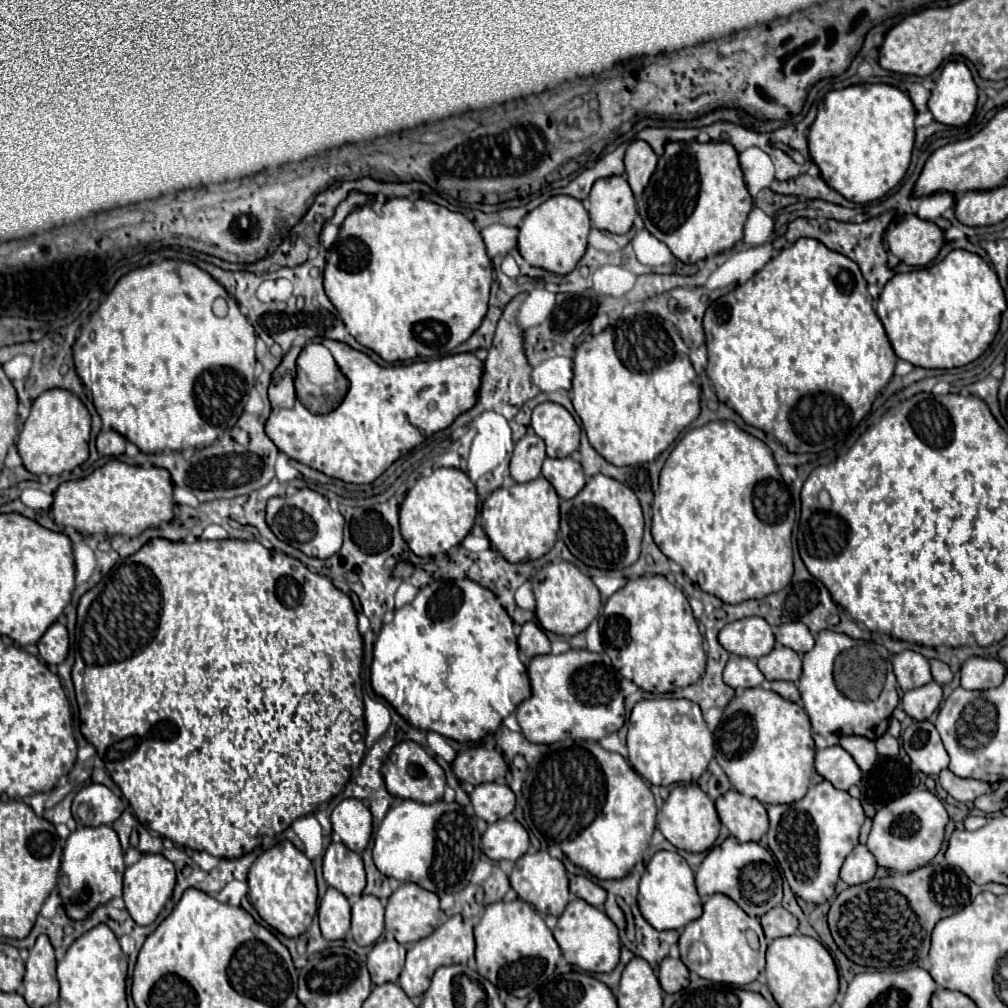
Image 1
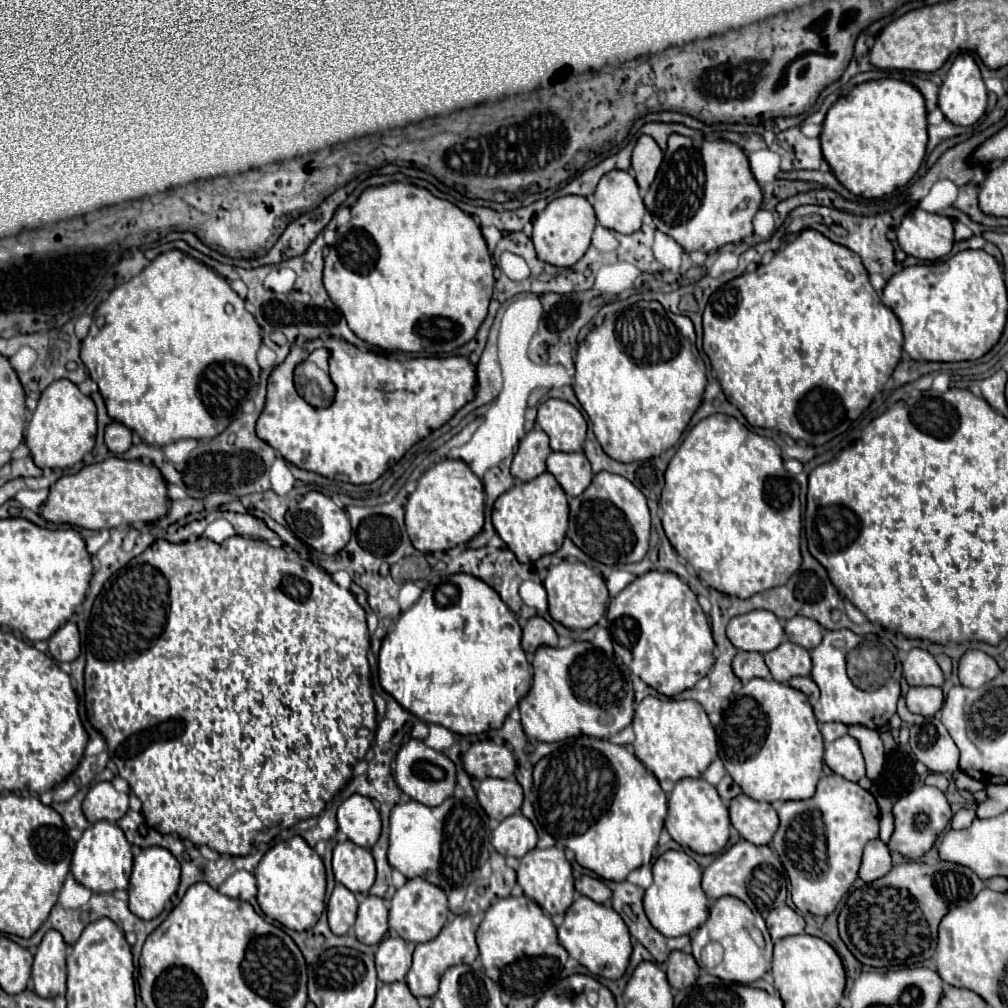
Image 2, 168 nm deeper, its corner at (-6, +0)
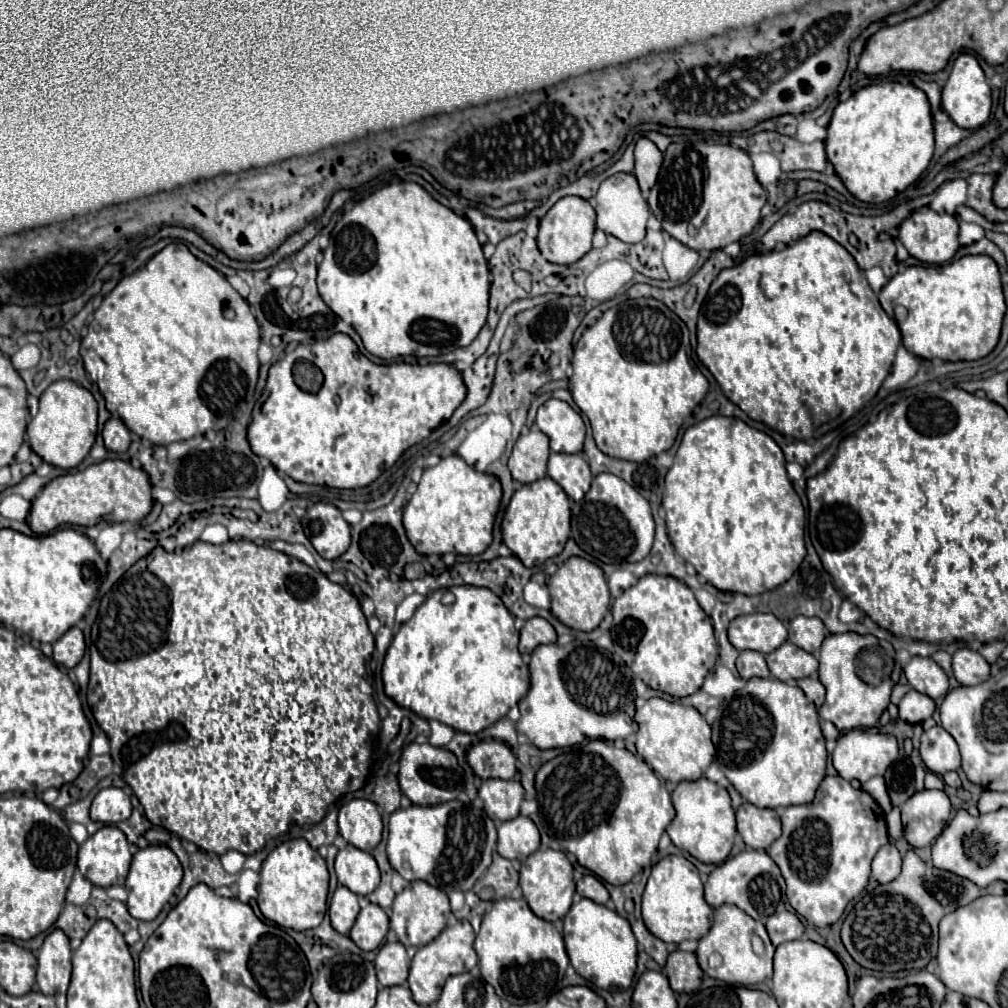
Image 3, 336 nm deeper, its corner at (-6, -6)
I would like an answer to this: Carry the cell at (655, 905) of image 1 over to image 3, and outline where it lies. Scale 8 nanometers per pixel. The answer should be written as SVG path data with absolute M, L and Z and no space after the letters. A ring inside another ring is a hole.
M679 855L663 857L651 871L643 893L643 921L665 943L701 939L713 925L713 909L703 899L703 883L697 867Z

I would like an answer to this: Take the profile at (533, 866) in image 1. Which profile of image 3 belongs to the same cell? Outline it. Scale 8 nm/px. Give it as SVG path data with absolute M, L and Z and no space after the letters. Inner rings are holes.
M545 849L545 851L535 851L529 855L519 871L519 885L523 889L523 897L529 903L531 911L545 919L545 921L557 921L567 915L571 907L571 899L575 893L575 881L573 881L573 865L565 857L563 851L555 849Z

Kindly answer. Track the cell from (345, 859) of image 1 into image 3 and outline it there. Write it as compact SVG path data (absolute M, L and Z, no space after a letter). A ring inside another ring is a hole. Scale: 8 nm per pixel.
M353 845L341 849L335 857L335 873L341 885L357 895L369 895L379 885L379 867L371 853Z

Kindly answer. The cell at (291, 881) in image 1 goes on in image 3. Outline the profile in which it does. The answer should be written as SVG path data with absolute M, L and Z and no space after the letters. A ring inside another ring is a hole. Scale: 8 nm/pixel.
M289 839L275 847L259 871L259 897L257 905L265 919L295 931L317 927L327 913L329 871L325 859L305 839Z

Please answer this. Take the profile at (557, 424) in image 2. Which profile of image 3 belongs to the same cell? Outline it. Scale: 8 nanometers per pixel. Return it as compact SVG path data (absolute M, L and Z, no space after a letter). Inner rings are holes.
M549 399L537 411L537 427L551 439L555 453L581 453L585 439L585 423L577 411L565 401Z

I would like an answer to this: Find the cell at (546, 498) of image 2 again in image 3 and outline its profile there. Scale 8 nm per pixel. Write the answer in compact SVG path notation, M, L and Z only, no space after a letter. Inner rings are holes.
M543 477L539 481L527 483L517 489L503 517L503 543L525 563L525 567L535 567L555 557L563 551L571 533L571 501L567 493L551 479Z

